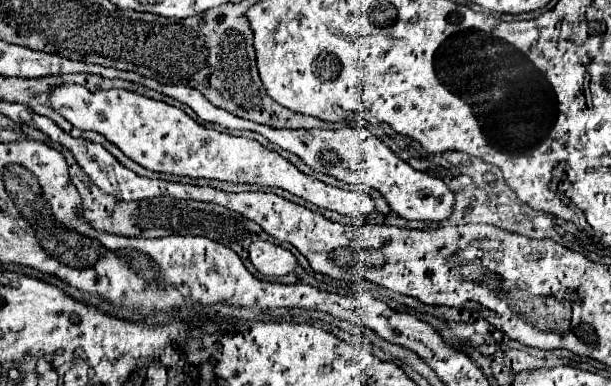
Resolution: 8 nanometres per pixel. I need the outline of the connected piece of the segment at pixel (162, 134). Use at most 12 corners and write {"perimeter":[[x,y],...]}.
{"perimeter":[[63,83],[49,107],[149,171],[281,187],[341,215],[365,191],[127,89]]}

